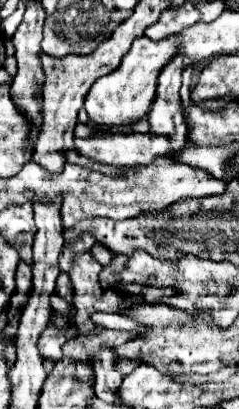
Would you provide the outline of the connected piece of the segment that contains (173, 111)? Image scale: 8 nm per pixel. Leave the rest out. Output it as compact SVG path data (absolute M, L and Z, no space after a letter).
M176 55L158 75L156 97L148 113L150 131L158 135L168 135L172 139L172 149L186 145L186 123L180 113L180 79L184 69L184 55Z

